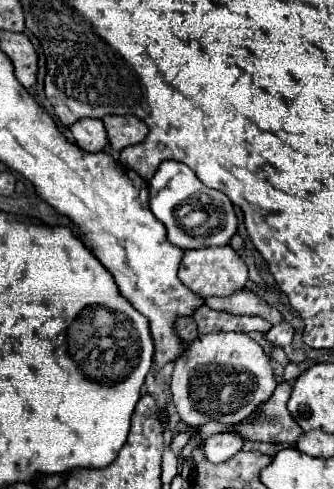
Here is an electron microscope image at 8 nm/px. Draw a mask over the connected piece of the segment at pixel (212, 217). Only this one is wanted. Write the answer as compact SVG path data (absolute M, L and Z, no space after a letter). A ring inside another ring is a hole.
M164 161L156 175L150 181L150 209L152 213L166 225L168 229L168 239L176 243L180 249L200 249L200 247L216 247L216 245L228 245L232 235L236 233L238 219L234 215L234 205L232 201L216 191L208 189L188 165L178 163L178 161ZM192 211L206 211L208 221L206 221L206 231L190 231L182 225L182 219L192 213Z

